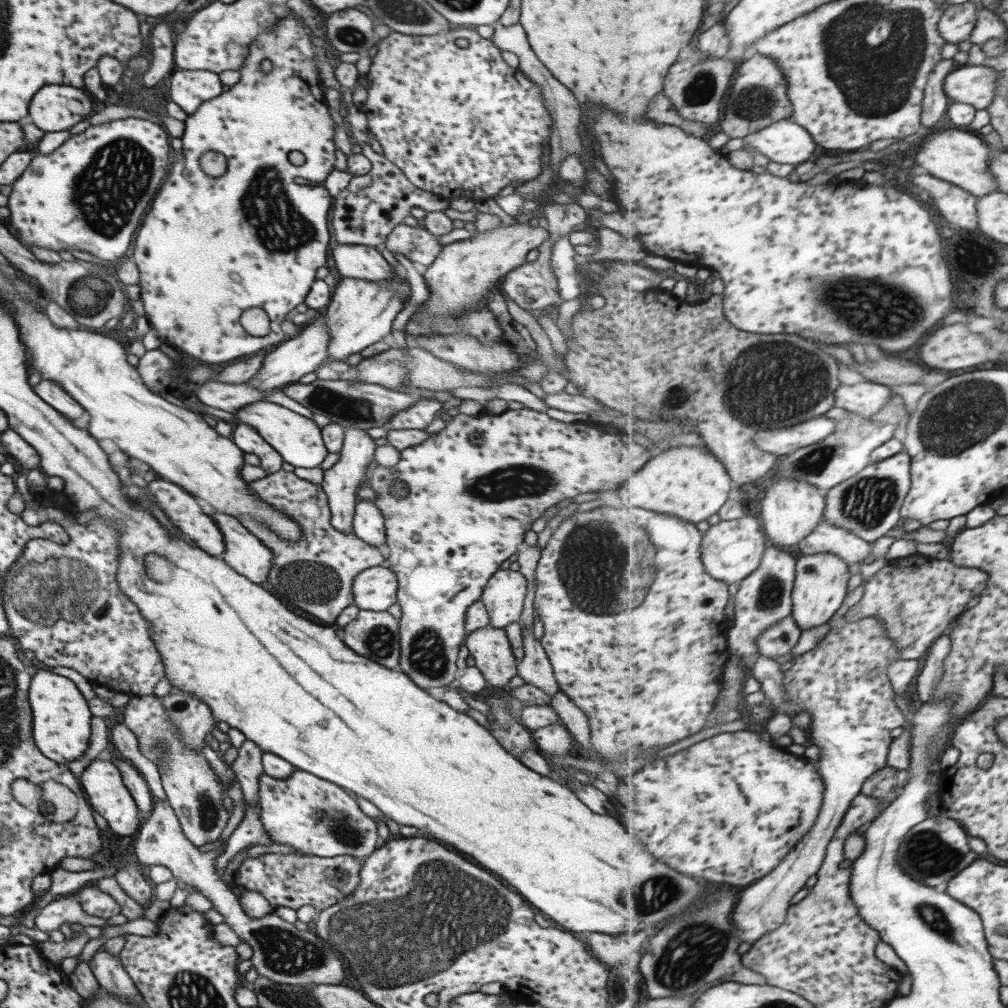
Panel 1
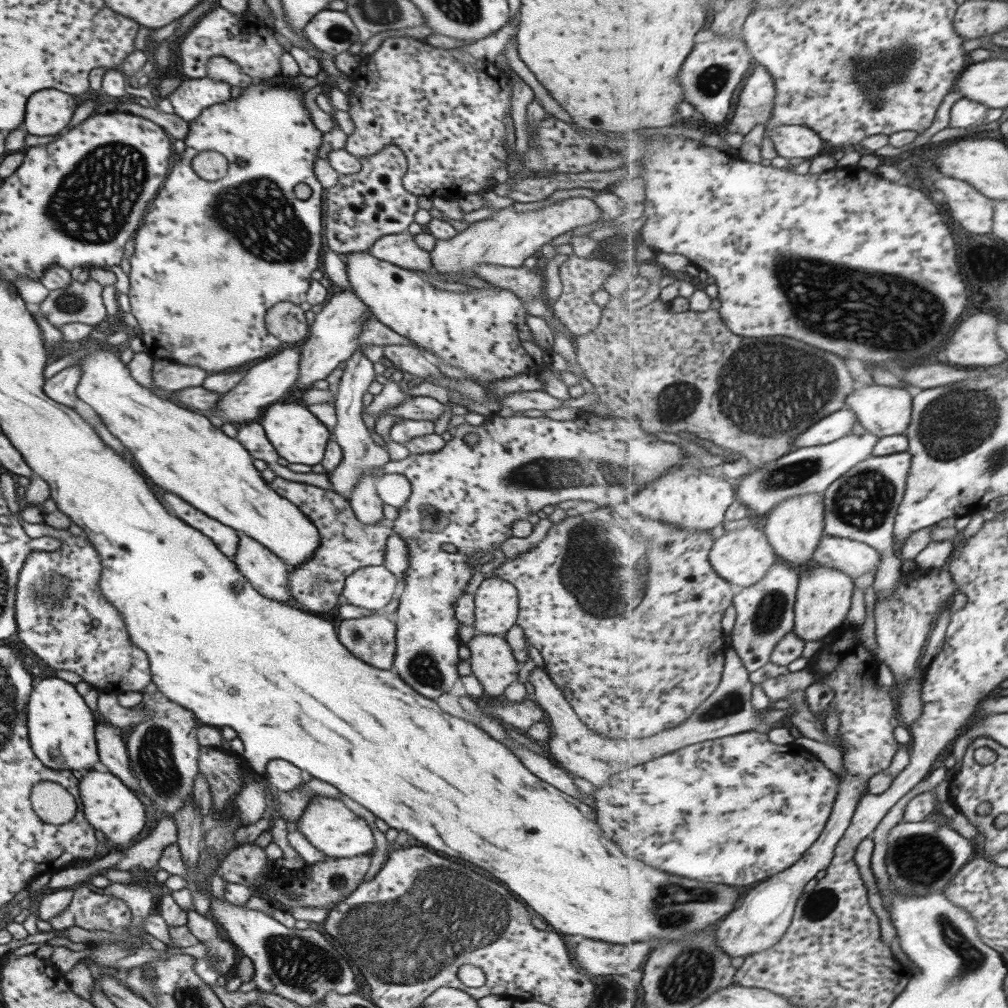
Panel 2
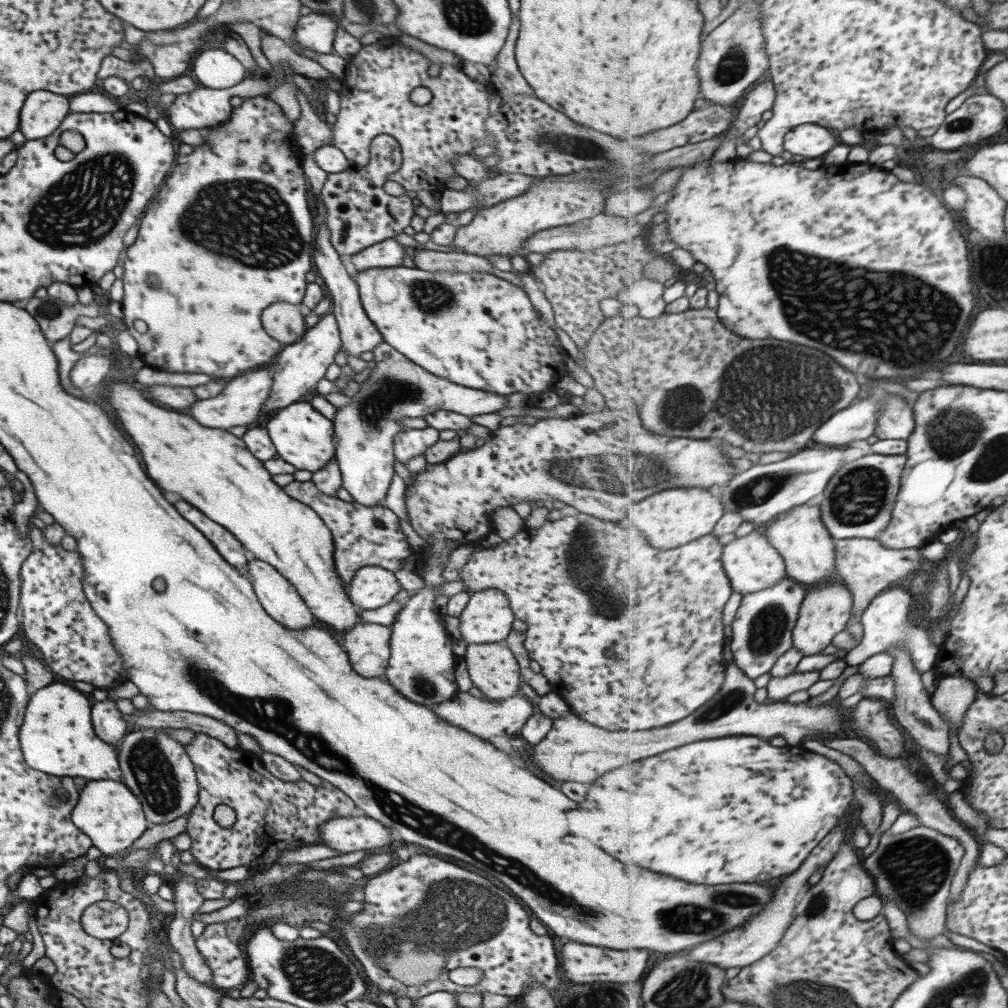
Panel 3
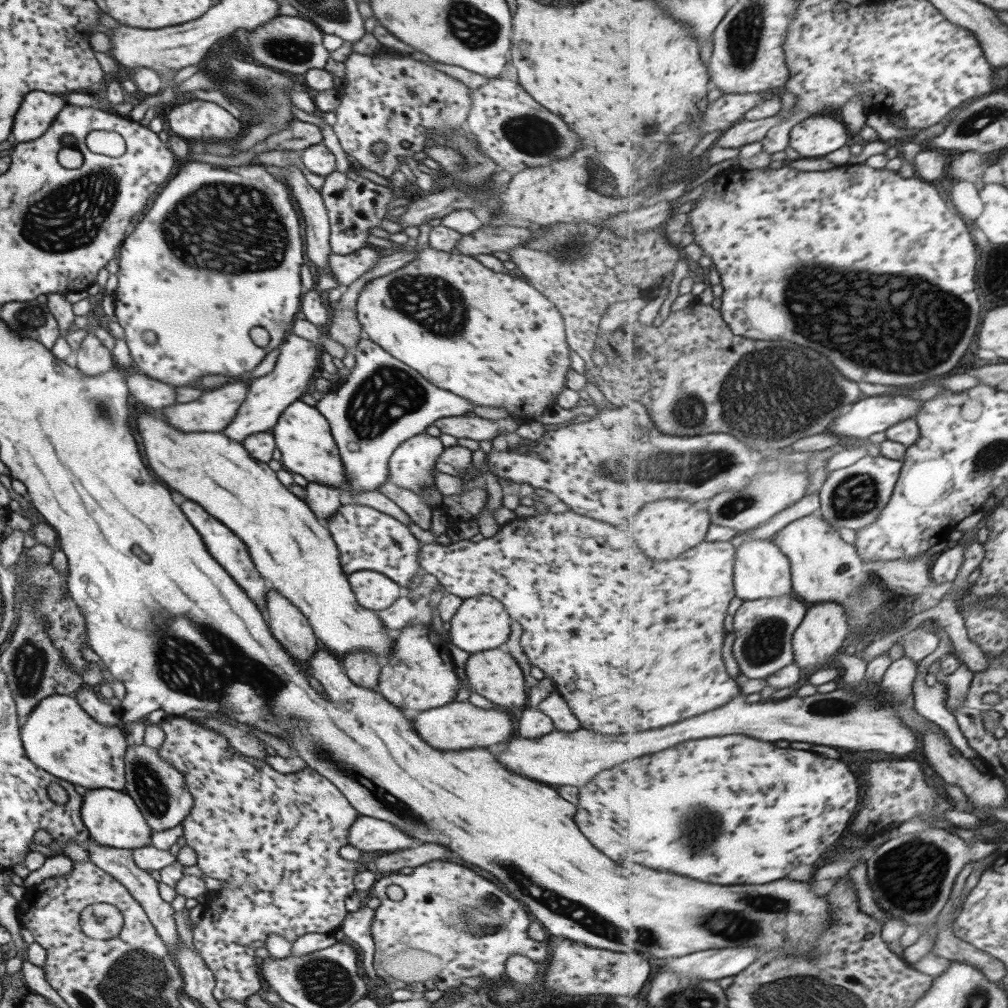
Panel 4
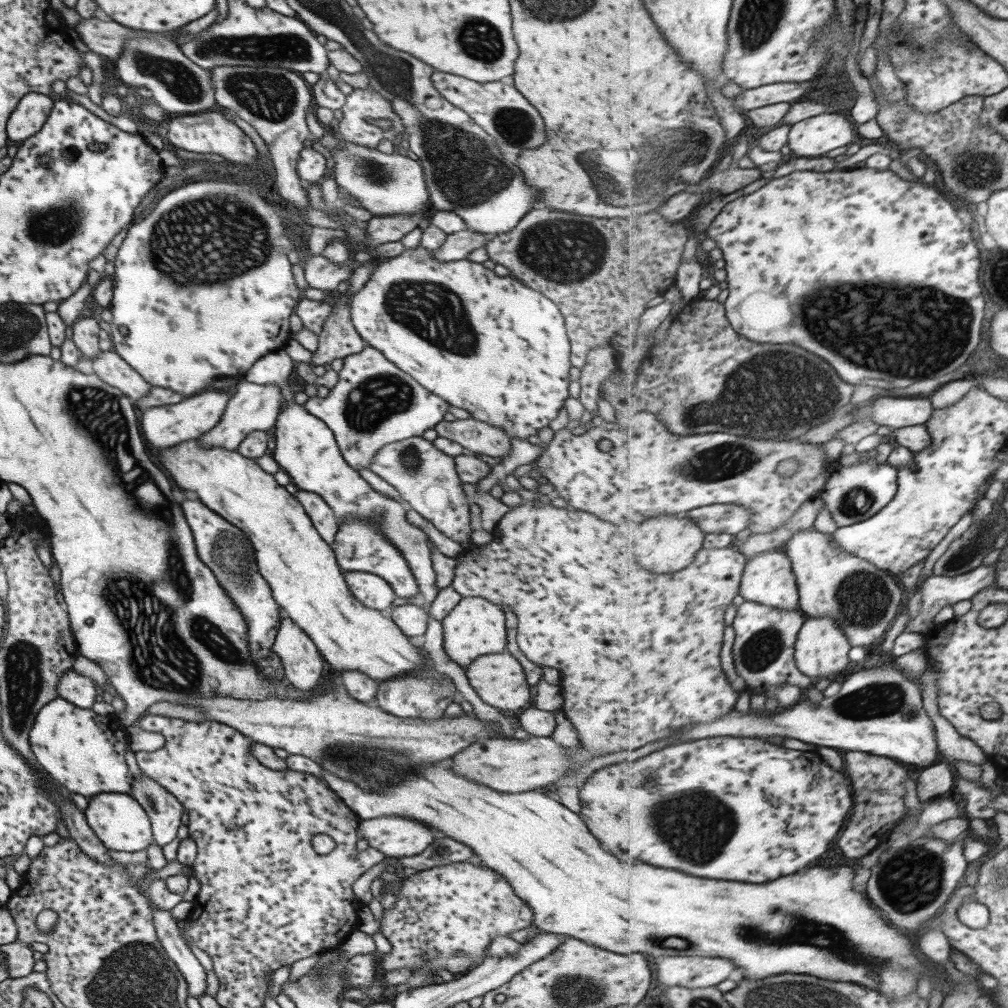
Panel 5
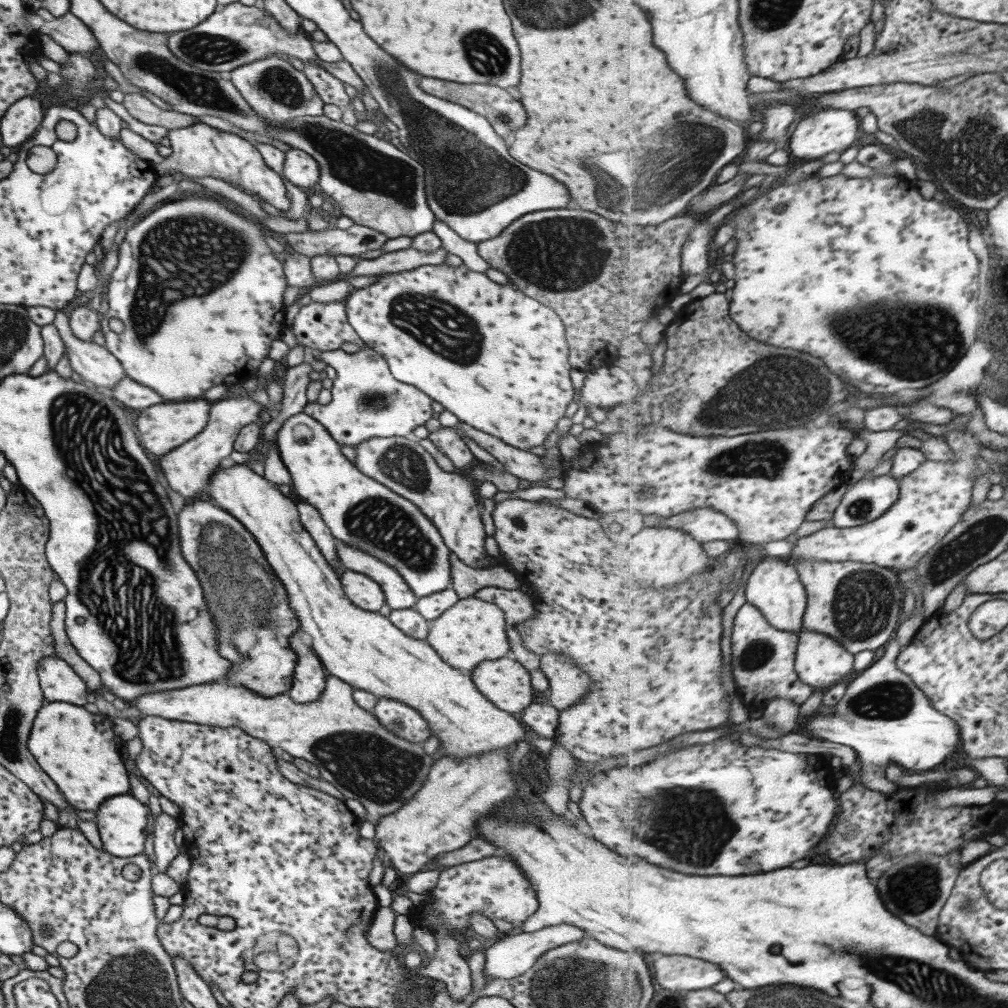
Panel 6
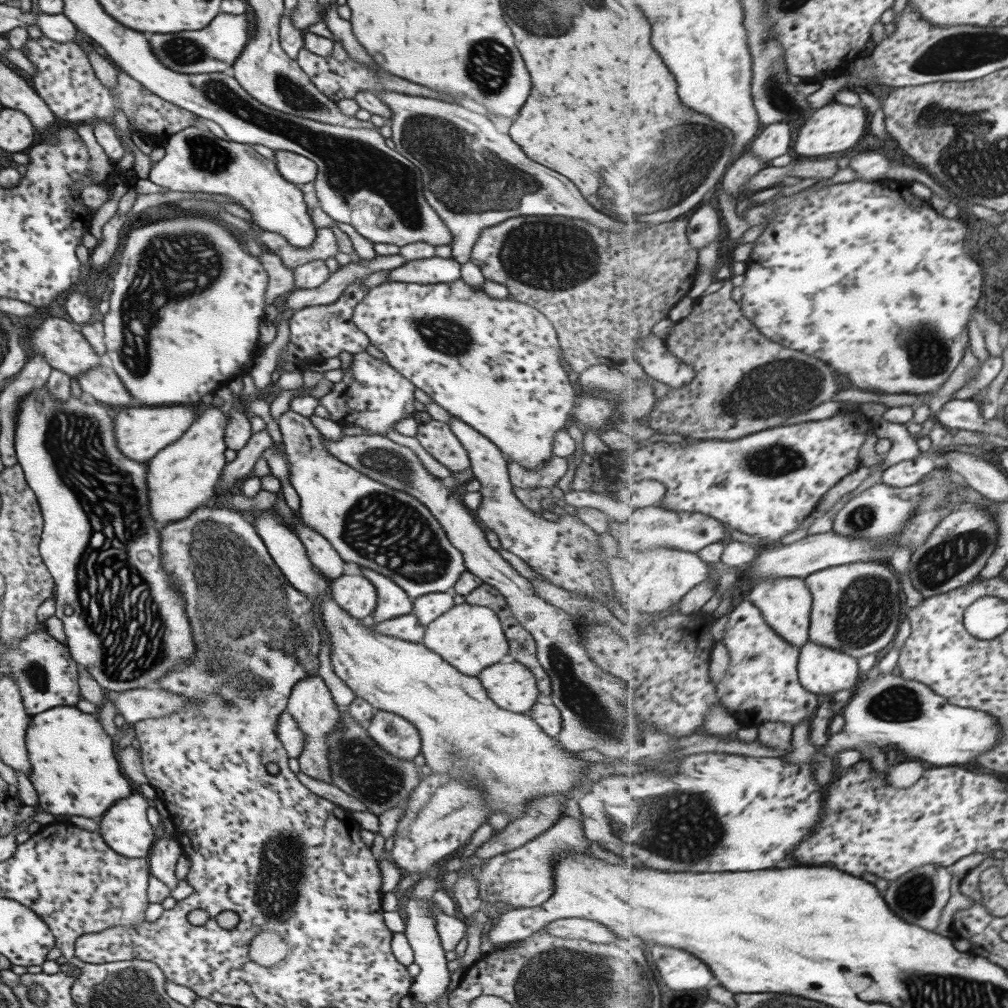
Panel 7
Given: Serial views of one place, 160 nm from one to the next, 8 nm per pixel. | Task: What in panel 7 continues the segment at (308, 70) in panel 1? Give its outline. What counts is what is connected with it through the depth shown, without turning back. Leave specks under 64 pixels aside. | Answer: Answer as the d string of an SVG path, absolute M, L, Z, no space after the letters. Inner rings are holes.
M189 216L187 218L165 218L159 222L152 222L131 230L120 251L119 266L111 278L113 288L109 294L109 306L105 315L100 316L105 345L105 354L111 360L112 369L123 383L123 388L134 401L134 406L157 407L169 405L183 405L188 402L200 401L206 394L212 394L222 385L227 384L230 379L240 377L249 371L252 366L252 359L258 353L257 337L259 336L259 323L264 320L263 296L267 287L267 274L263 266L259 266L259 260L251 256L249 252L243 252L241 244L235 240L231 232L227 232L223 226L209 218L201 216Z

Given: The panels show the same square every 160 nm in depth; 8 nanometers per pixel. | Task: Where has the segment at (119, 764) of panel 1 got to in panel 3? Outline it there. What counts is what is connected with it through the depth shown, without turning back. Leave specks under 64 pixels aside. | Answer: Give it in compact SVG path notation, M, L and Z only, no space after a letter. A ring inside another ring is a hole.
M107 698L103 701L94 701L90 705L90 719L94 734L105 745L117 747L127 734L127 723L122 719L122 714L115 707L114 701Z

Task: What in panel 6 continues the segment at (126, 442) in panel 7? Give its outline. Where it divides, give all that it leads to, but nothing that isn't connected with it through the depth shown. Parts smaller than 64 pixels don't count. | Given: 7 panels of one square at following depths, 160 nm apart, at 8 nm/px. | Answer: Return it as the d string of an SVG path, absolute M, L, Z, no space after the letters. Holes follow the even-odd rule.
M201 398L189 401L169 401L149 406L141 410L135 418L136 438L141 438L141 446L155 460L199 434L206 425L211 404Z

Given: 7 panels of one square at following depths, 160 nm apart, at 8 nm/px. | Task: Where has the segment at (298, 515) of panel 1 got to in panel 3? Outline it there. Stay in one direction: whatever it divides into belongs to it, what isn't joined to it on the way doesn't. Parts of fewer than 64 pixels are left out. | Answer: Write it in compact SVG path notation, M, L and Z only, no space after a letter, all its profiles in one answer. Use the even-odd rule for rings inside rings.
M291 481L282 487L285 494L305 503L324 522L333 539L333 566L337 576L346 586L354 572L364 566L378 566L394 573L403 560L416 551L409 547L399 529L397 516L386 506L361 506L355 501L345 502L335 496L319 492L311 481Z

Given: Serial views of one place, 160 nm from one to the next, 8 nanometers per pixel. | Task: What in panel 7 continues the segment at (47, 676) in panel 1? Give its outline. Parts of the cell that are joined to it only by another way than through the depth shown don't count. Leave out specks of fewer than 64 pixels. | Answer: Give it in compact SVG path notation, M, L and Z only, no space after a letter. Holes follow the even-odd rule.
M56 706L31 715L25 732L25 752L29 762L27 778L37 794L38 810L52 816L101 817L109 806L133 793L131 782L115 760L111 738L99 726L97 715L83 713L75 706Z

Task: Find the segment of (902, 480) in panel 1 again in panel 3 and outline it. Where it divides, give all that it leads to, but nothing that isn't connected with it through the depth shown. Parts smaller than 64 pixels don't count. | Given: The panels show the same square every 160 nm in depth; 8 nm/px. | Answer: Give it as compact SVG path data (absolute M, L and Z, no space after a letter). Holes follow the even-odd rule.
M871 452L870 455L859 457L839 469L818 500L825 526L833 538L877 539L880 536L892 521L907 462L906 454L887 456ZM893 585L882 590L869 603L866 610L862 612L861 623L864 632L862 640L854 649L843 655L850 666L863 664L867 658L897 647L911 653L914 665L919 672L935 670L940 647L932 643L932 637L928 630L915 626L910 617L907 616L913 602L911 595L908 590L904 590L900 585Z

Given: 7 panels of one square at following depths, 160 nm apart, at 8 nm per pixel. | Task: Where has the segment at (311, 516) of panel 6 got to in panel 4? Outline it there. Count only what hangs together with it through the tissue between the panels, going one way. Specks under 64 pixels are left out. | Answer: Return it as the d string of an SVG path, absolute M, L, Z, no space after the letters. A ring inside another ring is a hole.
M308 482L304 489L306 497L303 501L319 521L325 522L340 507L339 490L322 485L318 482Z

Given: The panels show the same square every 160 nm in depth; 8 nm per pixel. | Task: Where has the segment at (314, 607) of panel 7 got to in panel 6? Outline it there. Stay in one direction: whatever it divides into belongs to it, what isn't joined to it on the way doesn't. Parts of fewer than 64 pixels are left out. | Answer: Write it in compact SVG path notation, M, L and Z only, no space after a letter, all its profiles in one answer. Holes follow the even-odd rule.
M329 674L325 678L320 696L304 705L293 702L286 693L262 697L245 687L229 685L222 681L148 692L133 700L131 706L139 709L138 718L151 715L207 726L232 727L244 730L245 734L255 739L261 739L271 748L279 747L295 761L301 760L315 766L320 774L319 778L332 784L344 799L355 800L361 804L365 808L366 821L372 825L379 817L395 813L414 796L436 760L436 755L425 754L422 743L409 744L383 728L373 713L355 704L352 699L352 686Z

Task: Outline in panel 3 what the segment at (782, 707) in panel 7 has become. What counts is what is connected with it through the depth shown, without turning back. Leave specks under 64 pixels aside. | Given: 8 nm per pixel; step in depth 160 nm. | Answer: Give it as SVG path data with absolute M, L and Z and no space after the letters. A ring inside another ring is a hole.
M785 577L767 589L742 597L731 624L730 646L733 660L749 678L754 679L771 672L777 659L794 647L794 629L806 594L807 586L794 578Z

